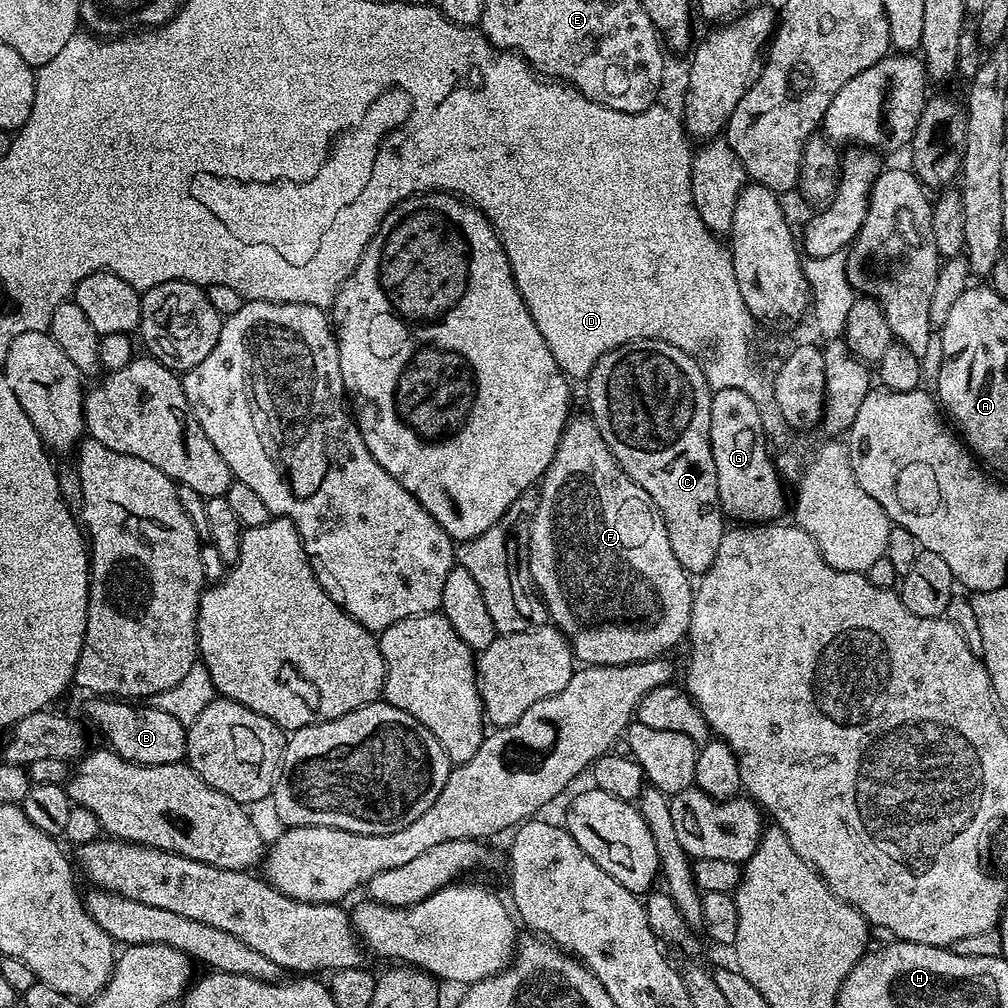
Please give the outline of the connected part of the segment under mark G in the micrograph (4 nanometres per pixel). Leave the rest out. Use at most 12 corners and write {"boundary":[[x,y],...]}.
{"boundary":[[755,397],[711,398],[719,504],[740,524],[786,506]]}

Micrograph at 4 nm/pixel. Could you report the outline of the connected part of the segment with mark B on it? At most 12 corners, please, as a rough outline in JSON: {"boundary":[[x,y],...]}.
{"boundary":[[92,698],[87,723],[135,764],[178,764],[182,722],[153,706]]}

